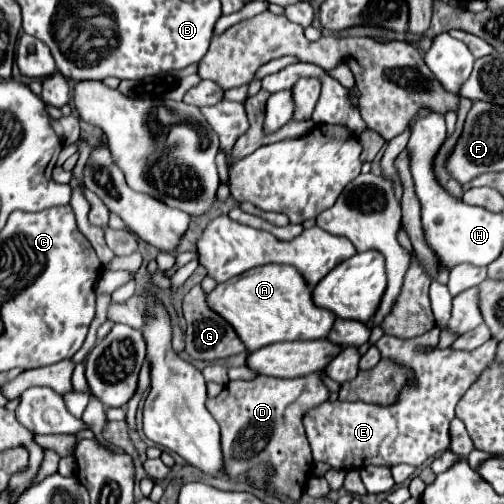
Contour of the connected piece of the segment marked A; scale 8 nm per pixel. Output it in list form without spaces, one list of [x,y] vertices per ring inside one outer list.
[[[264,265],[232,277],[208,293],[208,305],[236,329],[248,351],[282,341],[324,339],[336,321],[332,311],[314,305],[306,279],[292,265]]]

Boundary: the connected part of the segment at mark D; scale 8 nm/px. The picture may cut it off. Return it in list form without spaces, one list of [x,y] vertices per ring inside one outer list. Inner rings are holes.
[[[320,373],[300,379],[276,379],[260,375],[254,381],[230,381],[218,397],[208,399],[206,403],[222,433],[222,473],[228,479],[238,479],[256,465],[268,463],[272,467],[272,475],[266,481],[268,491],[298,501],[308,481],[308,471],[312,471],[312,451],[306,439],[302,417],[308,409],[324,403],[328,395],[330,391],[322,385]]]

